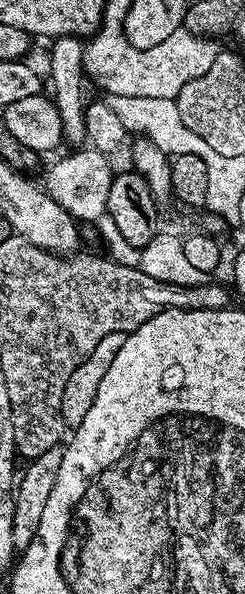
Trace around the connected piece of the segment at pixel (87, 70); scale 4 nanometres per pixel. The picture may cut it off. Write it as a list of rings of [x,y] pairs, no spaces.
[[[178,26],[169,36],[161,42],[152,45],[134,45],[128,36],[121,36],[117,31],[102,30],[101,47],[94,47],[86,42],[83,49],[84,74],[91,78],[102,88],[105,93],[123,95],[125,97],[157,97],[174,99],[189,81],[205,75],[206,70],[217,61],[223,50],[222,42],[218,38],[199,37],[192,34],[185,26]]]

